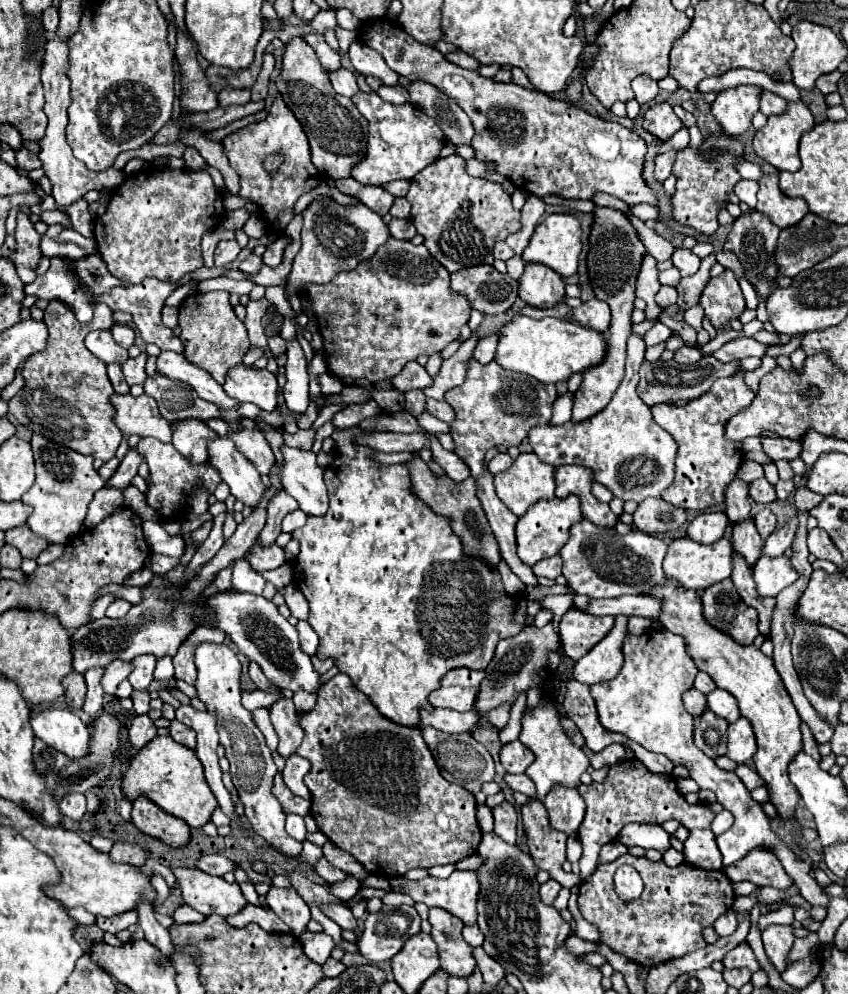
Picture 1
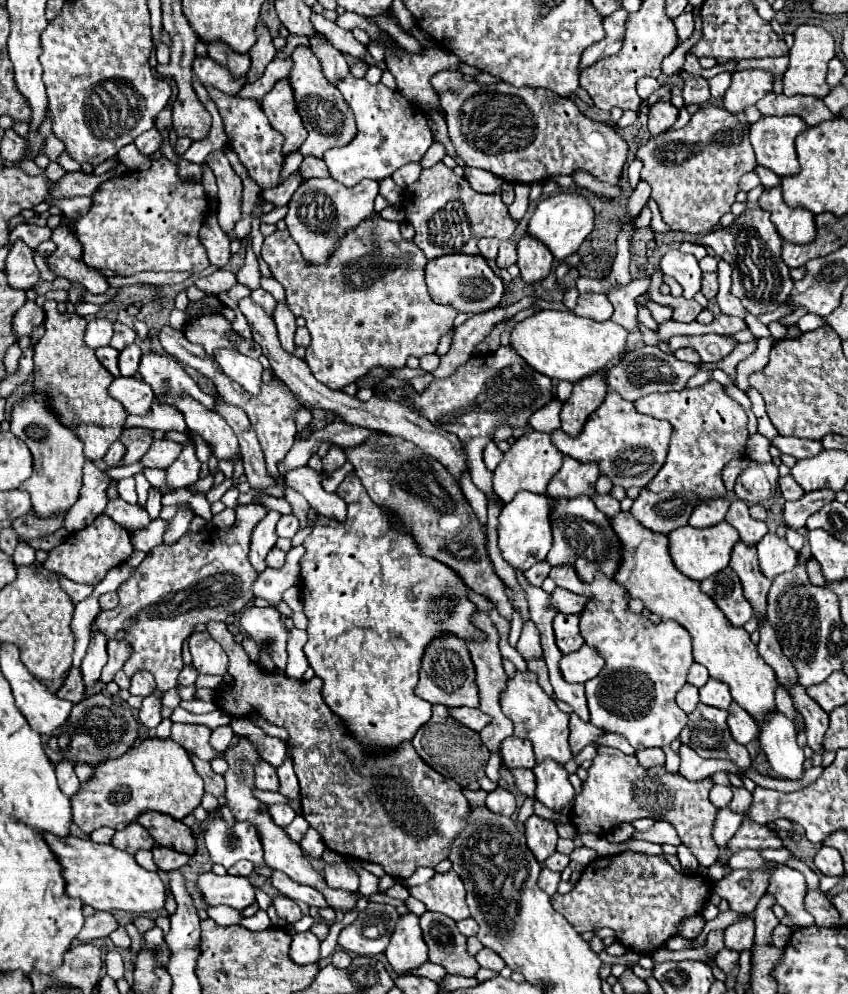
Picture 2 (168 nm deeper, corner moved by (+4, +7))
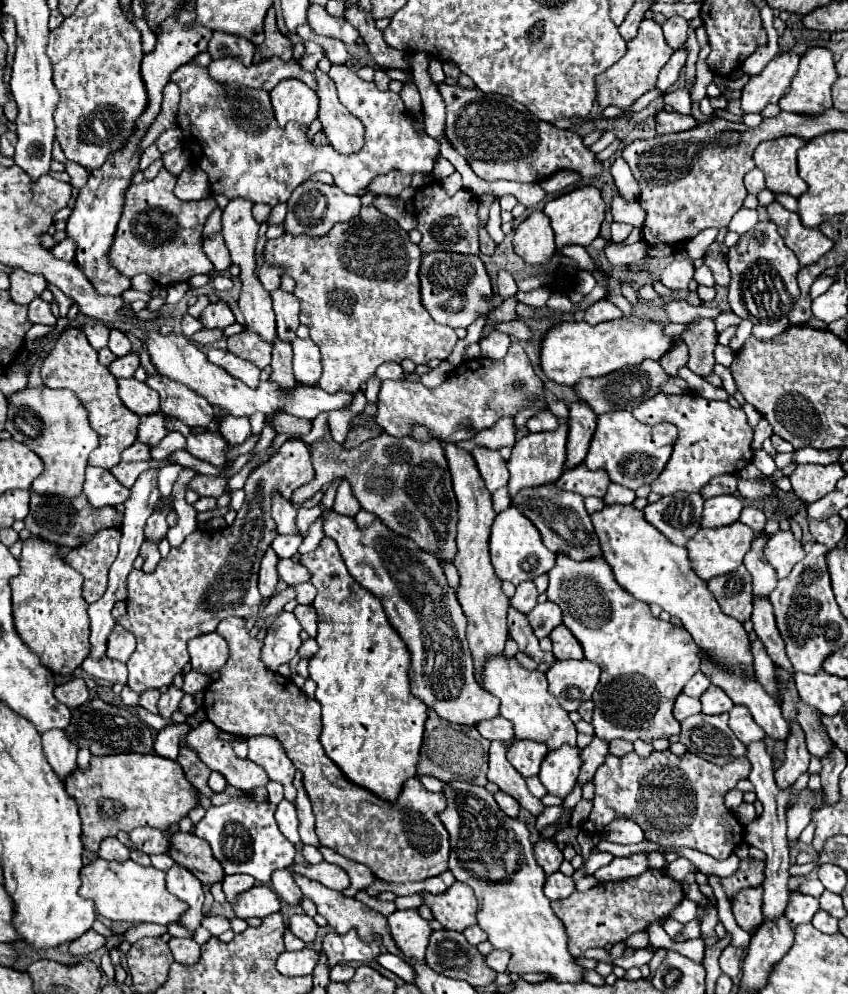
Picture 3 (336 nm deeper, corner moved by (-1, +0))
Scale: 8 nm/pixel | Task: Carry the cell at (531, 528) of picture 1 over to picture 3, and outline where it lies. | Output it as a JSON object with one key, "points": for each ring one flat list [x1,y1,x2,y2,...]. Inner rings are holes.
{"points":[[508,507,506,511,498,513,492,523,490,559,496,569,498,579,518,585,522,581,534,581,536,577,548,573,554,567,556,557,552,551,548,551,542,545,542,539,540,539,540,533,536,531,536,527,516,507]]}

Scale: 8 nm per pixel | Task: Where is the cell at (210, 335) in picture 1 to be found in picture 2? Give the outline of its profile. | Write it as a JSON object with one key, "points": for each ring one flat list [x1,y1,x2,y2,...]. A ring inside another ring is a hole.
{"points":[[205,314,205,316,195,316,189,318,183,326,185,338,189,338,193,344,199,344,209,352,209,356,215,354,215,350,229,348,237,350,237,344,233,344,227,334,233,330,233,324,221,316,221,314]]}

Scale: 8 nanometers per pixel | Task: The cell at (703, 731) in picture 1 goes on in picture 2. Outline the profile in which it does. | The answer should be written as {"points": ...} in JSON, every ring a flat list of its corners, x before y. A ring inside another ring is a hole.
{"points":[[697,704,697,708,693,710,693,714,689,714,689,722,683,728,679,740,683,744,687,744,689,748,693,748,701,758,725,758,725,760,731,760,739,768,739,778,743,780,743,786,749,792,753,792,755,784,745,776,745,770,751,766,749,752,747,752,745,746,733,742,731,732,727,728,727,712,725,710,719,710,719,708,713,708,713,706,705,706,705,704]]}

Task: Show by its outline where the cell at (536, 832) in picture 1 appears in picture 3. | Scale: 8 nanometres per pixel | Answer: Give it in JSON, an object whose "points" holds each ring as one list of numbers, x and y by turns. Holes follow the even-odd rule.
{"points":[[542,839,534,845,534,857,536,857,538,865,544,869,546,875,556,873,558,867,560,867,560,863,564,861,562,851,556,847,556,843,552,843,552,841,542,841]]}

